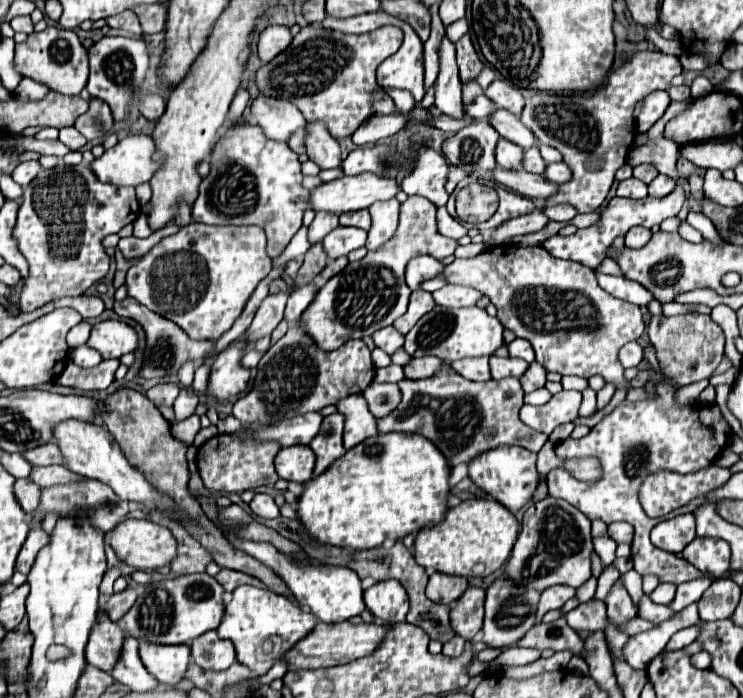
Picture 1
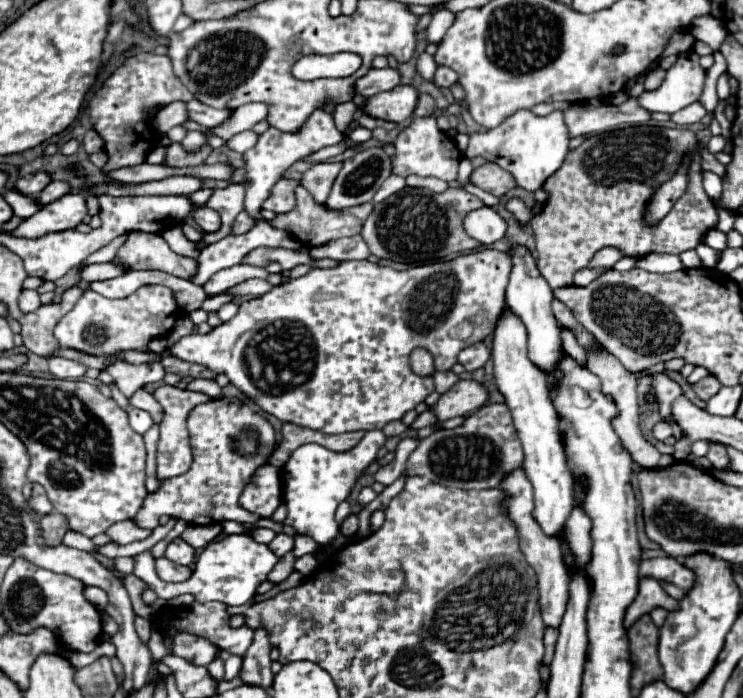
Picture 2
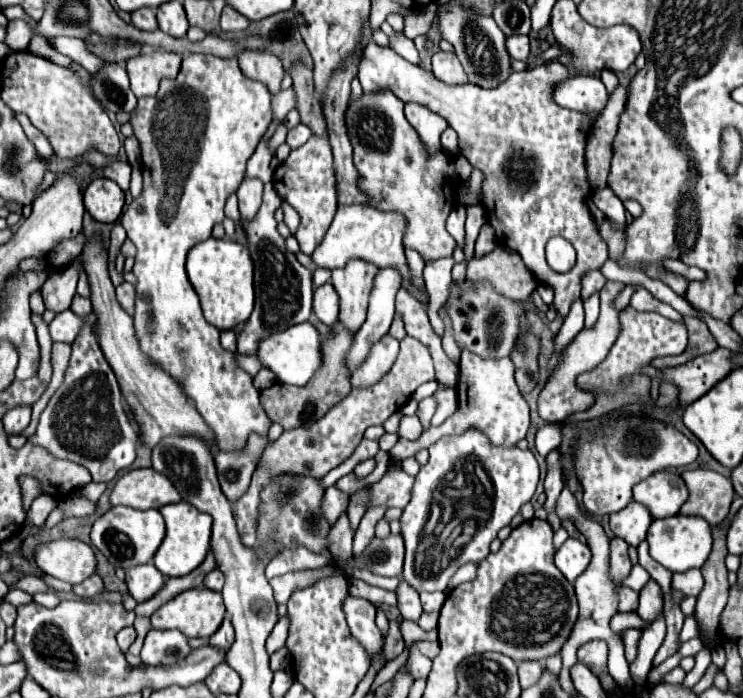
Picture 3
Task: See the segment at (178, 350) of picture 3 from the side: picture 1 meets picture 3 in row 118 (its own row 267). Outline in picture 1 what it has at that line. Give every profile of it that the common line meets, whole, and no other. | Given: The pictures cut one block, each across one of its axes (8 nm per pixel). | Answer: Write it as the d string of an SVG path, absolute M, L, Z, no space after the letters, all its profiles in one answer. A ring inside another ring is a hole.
M188 224L180 228L176 234L162 238L142 260L126 272L128 296L136 298L140 304L150 308L152 312L172 320L178 324L190 338L196 340L216 340L228 328L232 328L234 320L244 310L248 296L254 292L260 280L264 280L272 270L272 260L266 254L266 236L262 228L256 226L234 226L234 228L218 228L208 224Z

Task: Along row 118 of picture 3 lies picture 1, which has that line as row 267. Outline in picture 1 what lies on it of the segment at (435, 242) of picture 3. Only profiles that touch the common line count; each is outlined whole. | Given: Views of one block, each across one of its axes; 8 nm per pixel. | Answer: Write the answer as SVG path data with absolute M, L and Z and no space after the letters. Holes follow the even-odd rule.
M410 196L402 202L400 222L396 234L382 244L378 250L368 252L362 260L350 262L344 272L336 274L328 280L316 294L314 302L302 314L304 330L316 338L316 344L322 350L336 350L352 338L372 336L376 330L392 326L396 318L400 318L410 300L410 288L404 284L406 266L412 258L430 254L438 260L448 258L458 248L458 240L446 238L438 232L436 222L436 204L422 196Z

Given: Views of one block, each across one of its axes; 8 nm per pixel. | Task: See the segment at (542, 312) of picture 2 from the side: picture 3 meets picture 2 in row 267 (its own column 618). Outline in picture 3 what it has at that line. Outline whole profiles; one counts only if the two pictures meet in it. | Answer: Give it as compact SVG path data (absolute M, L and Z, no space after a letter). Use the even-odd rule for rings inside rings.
M630 502L626 508L610 516L610 530L614 536L626 540L632 546L638 546L652 524L650 510L640 502Z

